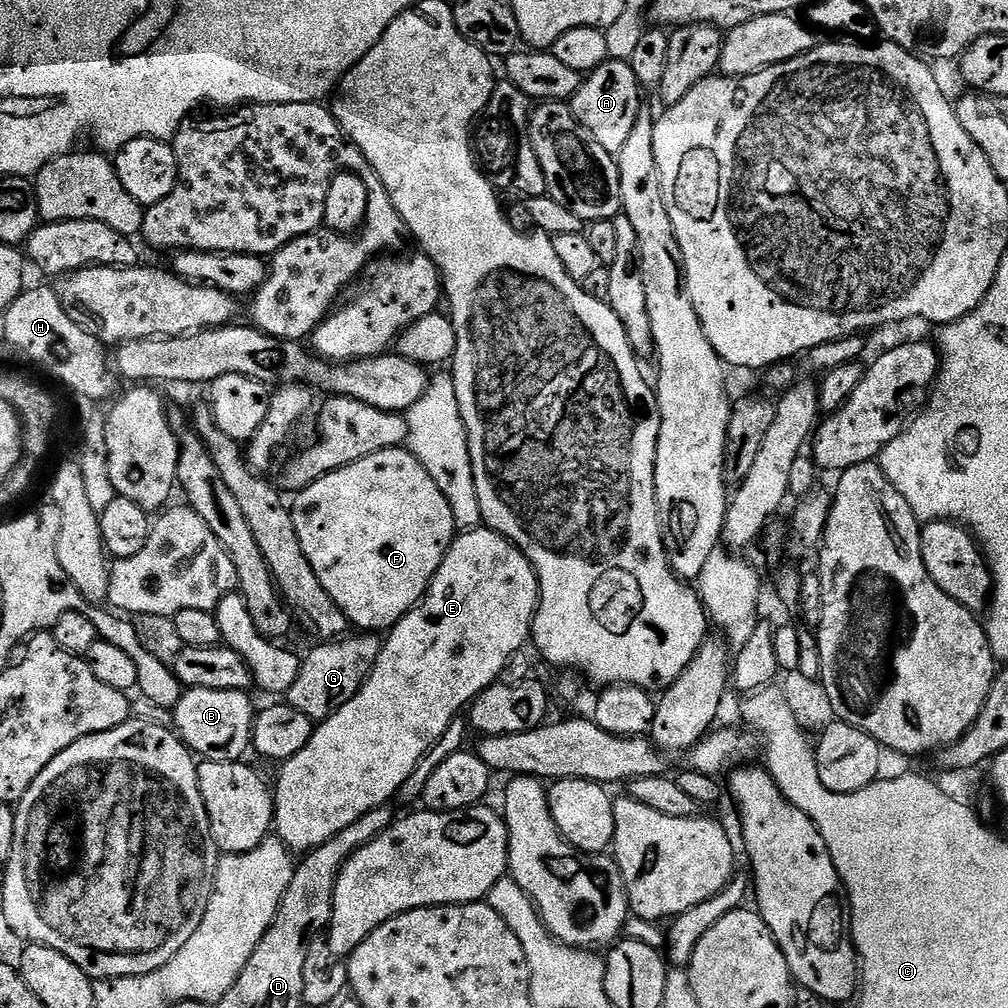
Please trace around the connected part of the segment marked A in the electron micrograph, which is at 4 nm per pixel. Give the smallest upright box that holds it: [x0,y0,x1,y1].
[570,58,642,154]

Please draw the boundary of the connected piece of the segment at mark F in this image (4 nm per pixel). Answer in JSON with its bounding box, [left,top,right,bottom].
[290,446,458,634]

